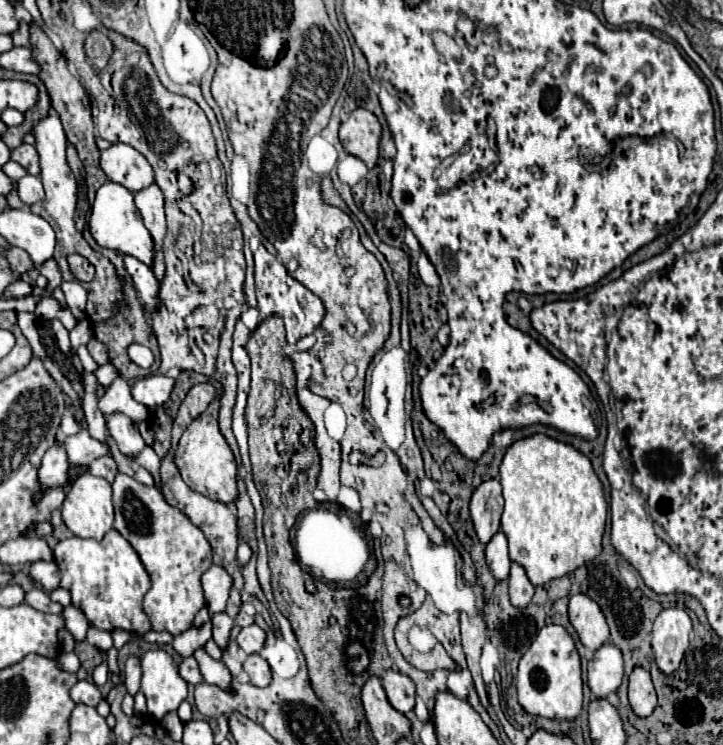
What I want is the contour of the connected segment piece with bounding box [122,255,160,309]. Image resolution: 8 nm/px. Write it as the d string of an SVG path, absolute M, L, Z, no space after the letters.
M122 255L124 257L124 269L126 273L130 275L142 303L148 307L148 309L154 309L158 303L160 303L160 283L156 281L152 269L144 263L140 263L136 257L132 255Z

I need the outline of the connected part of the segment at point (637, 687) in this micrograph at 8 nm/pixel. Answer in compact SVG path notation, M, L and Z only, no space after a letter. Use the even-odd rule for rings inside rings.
M636 667L630 675L630 683L628 683L628 699L632 705L632 711L636 713L636 717L648 717L652 715L654 707L656 707L656 691L650 679L650 673L642 667Z

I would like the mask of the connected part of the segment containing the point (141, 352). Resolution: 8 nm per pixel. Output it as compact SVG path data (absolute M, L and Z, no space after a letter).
M132 343L132 345L128 347L128 355L130 355L130 359L132 359L138 367L142 367L142 369L148 369L148 367L152 365L152 361L154 361L152 351L150 351L148 347L136 345L136 343Z

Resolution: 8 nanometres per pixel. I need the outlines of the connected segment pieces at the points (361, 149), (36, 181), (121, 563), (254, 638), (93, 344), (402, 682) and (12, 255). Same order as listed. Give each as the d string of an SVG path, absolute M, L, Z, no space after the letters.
M358 107L354 109L346 121L340 125L340 143L346 153L362 159L368 169L372 169L378 161L378 145L380 145L382 127L378 119Z
M24 175L18 183L16 183L16 189L18 189L18 197L24 205L32 205L32 203L38 203L44 199L44 187L42 187L42 181L40 177L34 177L34 175Z
M116 529L108 531L100 541L80 537L64 539L54 547L54 559L62 571L60 587L70 591L72 605L84 611L92 627L102 631L124 629L140 635L150 629L148 615L142 611L150 577L132 545Z
M248 625L248 627L240 629L236 643L250 655L250 653L258 653L262 649L264 639L266 639L266 633L258 625Z
M90 339L86 347L88 347L90 357L96 361L96 365L104 365L104 363L108 363L108 351L106 351L106 347L104 347L98 339Z
M386 671L382 675L382 687L388 695L390 705L400 711L400 713L408 713L414 709L414 695L416 695L416 687L412 683L410 677L398 673L398 671Z
M10 247L6 251L6 259L12 267L12 273L16 273L16 275L24 275L26 271L30 271L34 267L28 253L24 249L18 249L18 247Z

